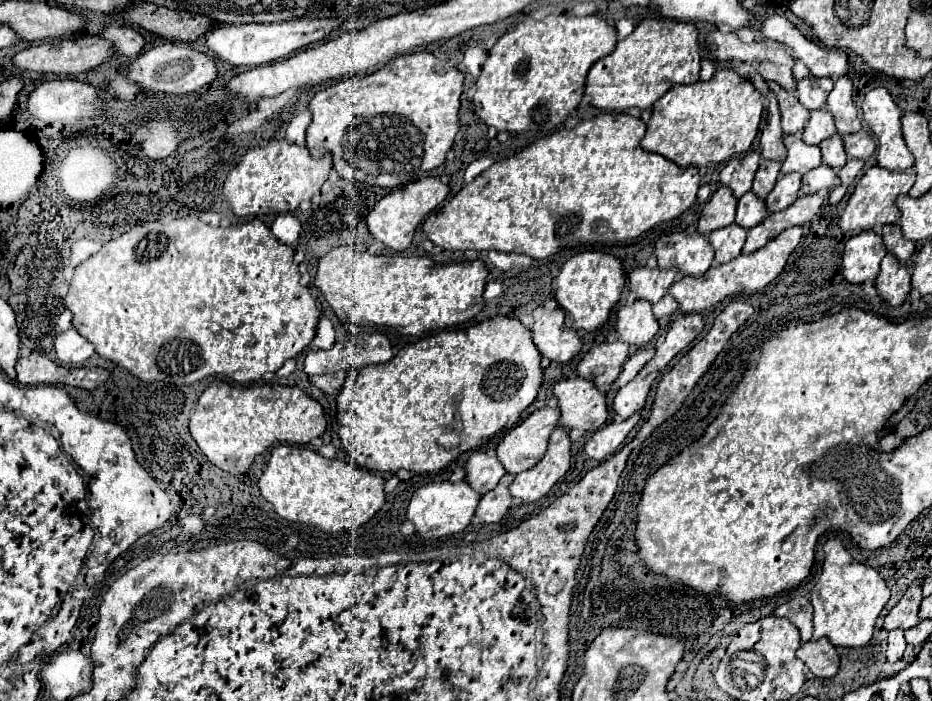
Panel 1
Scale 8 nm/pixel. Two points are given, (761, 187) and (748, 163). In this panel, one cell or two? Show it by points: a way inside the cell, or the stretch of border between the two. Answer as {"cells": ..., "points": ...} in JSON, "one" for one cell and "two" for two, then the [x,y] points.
{"cells":"two","points":[[751,191],[754,176],[756,170],[758,170],[759,168],[762,158]]}

